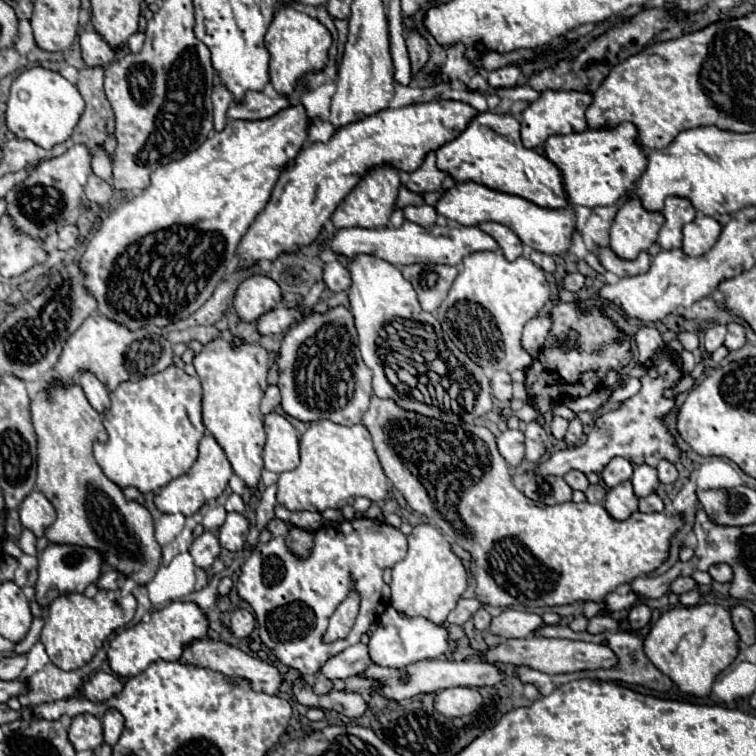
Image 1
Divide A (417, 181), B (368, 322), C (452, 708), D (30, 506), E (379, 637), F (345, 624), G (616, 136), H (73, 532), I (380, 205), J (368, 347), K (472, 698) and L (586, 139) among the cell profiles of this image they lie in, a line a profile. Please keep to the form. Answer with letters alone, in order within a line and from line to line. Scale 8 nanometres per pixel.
A
B J
C K
D
E
F
G L
H
I

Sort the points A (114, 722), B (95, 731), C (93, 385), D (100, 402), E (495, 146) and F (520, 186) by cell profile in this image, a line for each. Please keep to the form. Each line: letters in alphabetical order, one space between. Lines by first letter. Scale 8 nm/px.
A
B
C D
E F

